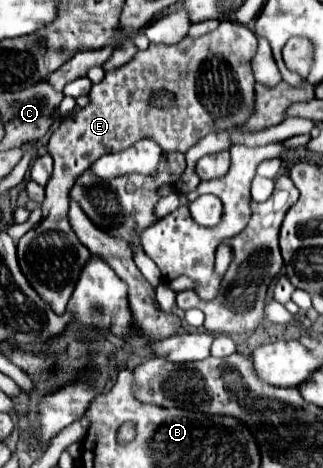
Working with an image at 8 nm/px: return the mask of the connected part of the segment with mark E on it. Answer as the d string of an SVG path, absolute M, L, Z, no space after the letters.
M227 22L217 26L213 32L189 38L185 36L181 42L167 46L167 44L149 44L147 50L137 52L131 62L117 70L109 70L105 78L99 84L93 84L89 92L89 104L85 108L77 108L75 112L69 112L67 118L59 124L59 128L53 132L49 144L48 153L55 160L55 170L45 186L45 200L43 200L43 218L41 222L31 228L19 242L17 242L17 258L23 274L31 282L31 286L43 296L57 314L63 314L71 294L73 286L77 284L77 278L81 270L85 268L85 262L89 262L91 252L81 246L81 242L75 238L73 228L69 226L69 192L75 184L75 180L101 156L119 152L135 144L137 140L151 138L155 140L165 152L187 152L199 138L213 132L225 132L249 118L249 110L253 106L253 86L255 78L251 72L251 58L257 50L257 36L247 26L237 22Z

